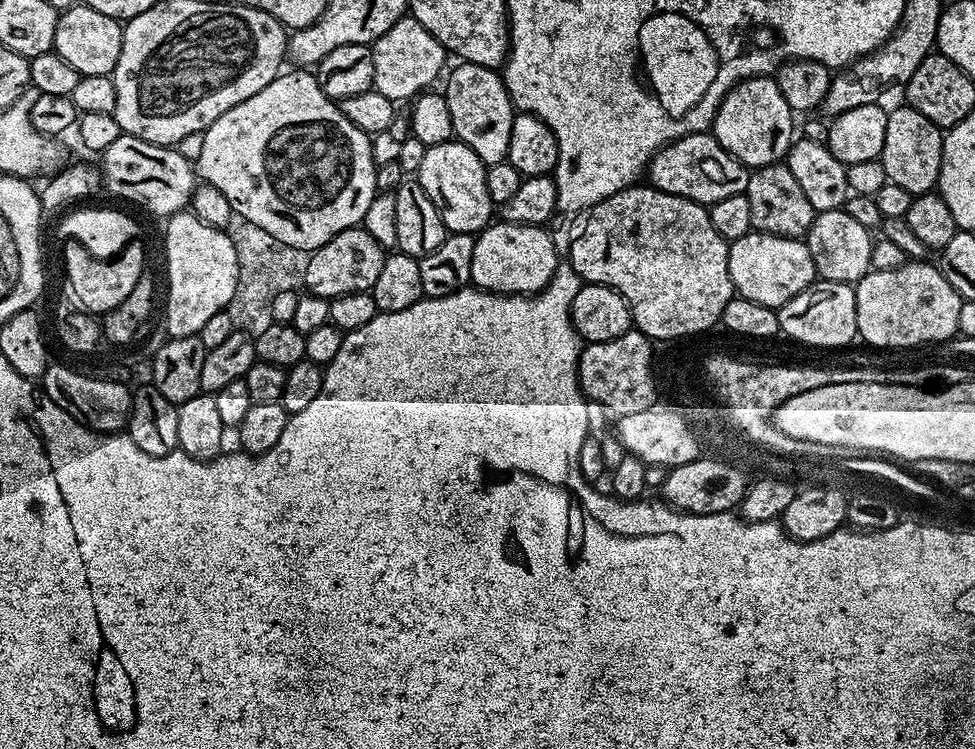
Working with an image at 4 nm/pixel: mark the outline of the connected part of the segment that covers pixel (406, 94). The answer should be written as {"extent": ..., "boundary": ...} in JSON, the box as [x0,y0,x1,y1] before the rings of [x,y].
{"extent":[371,14,446,102],"boundary":[[[406,14],[386,34],[373,40],[371,45],[372,57],[374,58],[374,88],[386,98],[394,102],[411,101],[421,92],[431,89],[432,84],[445,71],[444,59],[446,53],[444,48],[436,41],[434,34],[422,26],[410,14]]]}

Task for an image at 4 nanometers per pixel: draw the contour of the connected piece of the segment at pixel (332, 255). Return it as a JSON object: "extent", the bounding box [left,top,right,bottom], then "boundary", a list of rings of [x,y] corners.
{"extent":[303,226,386,301],"boundary":[[[362,226],[342,230],[342,234],[330,238],[326,246],[311,253],[303,287],[311,295],[321,296],[326,301],[355,292],[367,292],[372,289],[374,282],[378,282],[385,255],[386,249],[378,246],[378,242],[374,242],[374,238],[370,238]]]}

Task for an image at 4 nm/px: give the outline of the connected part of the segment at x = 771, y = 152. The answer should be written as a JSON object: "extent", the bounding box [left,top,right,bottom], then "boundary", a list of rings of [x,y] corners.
{"extent":[710,76,794,170],"boundary":[[[751,76],[740,80],[724,95],[710,132],[735,160],[742,162],[745,168],[755,170],[779,164],[787,157],[794,143],[792,119],[793,110],[786,106],[786,98],[782,98],[776,79],[772,76]]]}

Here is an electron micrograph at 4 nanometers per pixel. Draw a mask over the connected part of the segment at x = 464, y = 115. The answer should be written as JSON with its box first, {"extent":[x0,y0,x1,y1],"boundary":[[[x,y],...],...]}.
{"extent":[442,62,514,166],"boundary":[[[460,62],[455,66],[457,68],[452,73],[447,73],[448,85],[442,88],[446,106],[450,106],[453,137],[470,146],[470,150],[474,150],[474,154],[478,154],[486,166],[505,163],[508,159],[514,109],[503,75],[495,68],[477,64]]]}

